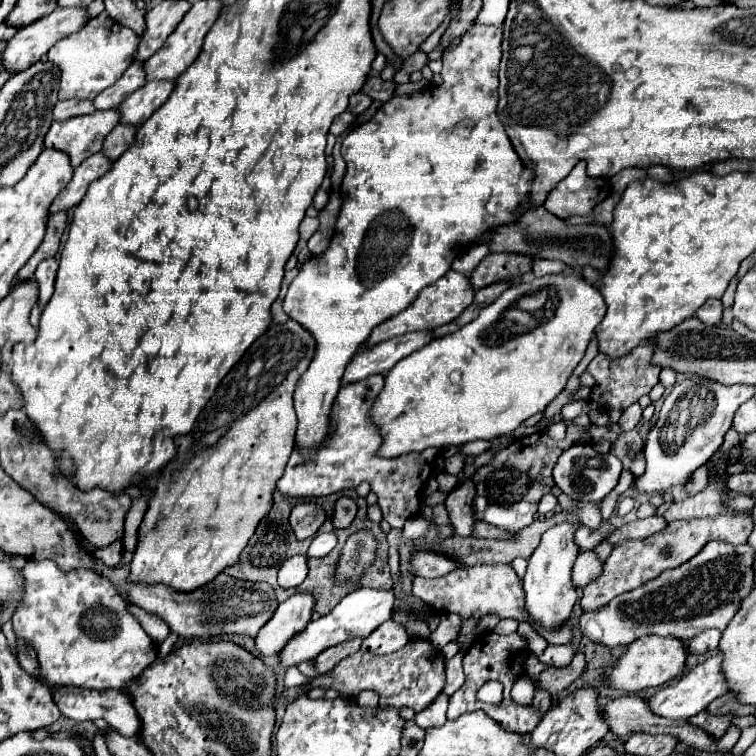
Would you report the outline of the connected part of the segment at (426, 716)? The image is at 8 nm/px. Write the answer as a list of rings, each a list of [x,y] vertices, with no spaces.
[[[443,693],[437,697],[435,705],[433,707],[427,707],[423,709],[423,713],[417,713],[415,715],[415,723],[423,729],[431,729],[431,727],[441,727],[445,725],[447,717],[445,717],[445,711],[447,711],[447,701],[449,697],[443,697]]]

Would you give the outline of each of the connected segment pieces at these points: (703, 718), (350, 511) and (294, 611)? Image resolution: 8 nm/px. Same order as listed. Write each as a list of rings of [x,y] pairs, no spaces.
[[[706,710],[692,716],[688,721],[696,726],[701,727],[705,732],[713,737],[723,737],[723,733],[727,731],[729,723],[735,719],[732,715],[713,715]]]
[[[341,497],[335,504],[335,509],[331,518],[334,528],[343,529],[349,527],[357,513],[355,501],[349,497]]]
[[[297,593],[279,603],[275,615],[263,625],[255,637],[255,649],[259,655],[275,655],[289,637],[305,629],[311,619],[315,599],[309,593]]]

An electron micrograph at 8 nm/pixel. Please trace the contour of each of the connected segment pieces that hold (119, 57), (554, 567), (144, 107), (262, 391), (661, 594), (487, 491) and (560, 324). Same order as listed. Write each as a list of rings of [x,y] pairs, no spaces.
[[[103,11],[99,17],[91,19],[79,33],[55,43],[47,57],[61,71],[59,99],[95,99],[103,89],[119,81],[125,69],[133,63],[135,51],[139,47],[139,35],[131,29],[115,23]]]
[[[563,523],[545,531],[539,547],[533,551],[529,559],[527,573],[523,577],[523,589],[527,595],[525,609],[529,613],[529,619],[533,625],[539,625],[541,629],[547,629],[547,631],[555,631],[563,623],[567,623],[573,611],[573,605],[577,601],[577,591],[571,581],[571,569],[573,569],[575,557],[579,555],[579,549],[573,541],[575,529],[577,527]]]
[[[147,81],[119,105],[121,123],[143,125],[169,99],[173,89],[175,81]]]
[[[289,319],[287,323],[281,323],[281,325],[279,323],[271,323],[271,327],[247,349],[247,353],[243,355],[243,363],[239,361],[229,371],[229,375],[221,381],[217,393],[211,397],[211,403],[207,403],[205,409],[201,411],[201,415],[197,417],[195,427],[193,427],[195,429],[195,437],[193,437],[193,431],[187,433],[187,435],[175,437],[177,457],[175,457],[175,461],[165,465],[163,471],[159,473],[159,477],[157,477],[157,491],[155,491],[153,499],[149,501],[147,513],[145,513],[143,523],[139,527],[139,549],[135,551],[133,561],[131,561],[131,575],[133,575],[133,579],[141,579],[141,581],[147,581],[147,583],[165,583],[165,585],[169,585],[173,589],[193,591],[199,585],[205,585],[211,579],[215,579],[223,569],[227,569],[229,565],[233,565],[239,559],[241,551],[245,549],[247,541],[251,539],[251,533],[255,533],[259,521],[269,513],[275,485],[277,485],[279,477],[285,471],[289,455],[293,453],[293,435],[295,435],[295,427],[297,427],[295,409],[293,409],[293,391],[295,391],[295,385],[297,385],[299,377],[307,371],[309,363],[313,361],[313,355],[315,355],[315,339],[313,339],[313,335],[307,329],[303,329],[303,325],[299,325],[293,319]]]
[[[725,541],[707,543],[699,555],[685,565],[663,571],[641,587],[617,595],[595,613],[581,613],[579,629],[591,641],[611,649],[629,645],[645,635],[673,635],[689,641],[691,637],[717,627],[725,629],[737,613],[741,601],[753,589],[753,549],[749,545],[729,545]]]
[[[587,415],[577,417],[573,425],[567,429],[567,437],[563,441],[551,441],[551,437],[547,437],[545,433],[535,433],[531,437],[513,441],[509,447],[499,451],[489,465],[477,469],[473,475],[473,481],[477,485],[475,521],[487,521],[505,531],[513,531],[513,533],[533,523],[533,515],[537,513],[539,499],[545,493],[549,493],[551,487],[555,485],[551,477],[555,461],[565,449],[579,443],[581,427],[589,423],[591,421]]]
[[[567,271],[567,273],[553,273],[553,275],[543,275],[533,279],[531,283],[519,283],[509,287],[507,291],[501,293],[501,297],[497,301],[493,301],[491,305],[487,305],[479,317],[475,321],[471,321],[467,327],[461,327],[459,331],[433,339],[431,343],[427,343],[423,349],[417,349],[415,353],[411,353],[411,357],[405,357],[403,361],[399,361],[395,365],[395,369],[391,369],[391,373],[387,373],[385,377],[385,387],[379,393],[371,417],[375,419],[375,423],[381,427],[381,435],[383,435],[383,445],[379,449],[381,457],[399,457],[403,453],[411,453],[411,451],[425,451],[427,447],[451,447],[451,445],[465,445],[469,441],[491,441],[499,435],[507,435],[513,433],[525,419],[529,419],[535,413],[541,413],[567,385],[573,369],[577,367],[577,363],[583,359],[585,349],[589,345],[589,341],[595,335],[595,327],[601,323],[605,315],[605,301],[603,295],[599,293],[597,287],[593,287],[591,283],[587,283],[579,273],[575,271]]]

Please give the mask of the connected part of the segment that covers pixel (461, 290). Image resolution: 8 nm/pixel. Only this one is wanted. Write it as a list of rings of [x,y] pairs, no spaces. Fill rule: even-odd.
[[[447,271],[443,279],[439,279],[437,283],[425,287],[419,297],[405,309],[401,311],[399,315],[387,319],[385,323],[377,325],[373,329],[373,333],[369,335],[367,343],[361,347],[361,351],[365,349],[371,349],[373,345],[385,341],[385,339],[391,339],[391,337],[397,337],[397,335],[405,335],[409,331],[423,331],[423,329],[435,329],[435,327],[441,327],[449,321],[453,321],[457,315],[463,313],[463,309],[467,309],[467,305],[471,305],[475,297],[475,289],[471,289],[471,281],[467,275],[463,273],[457,273],[457,271]]]

